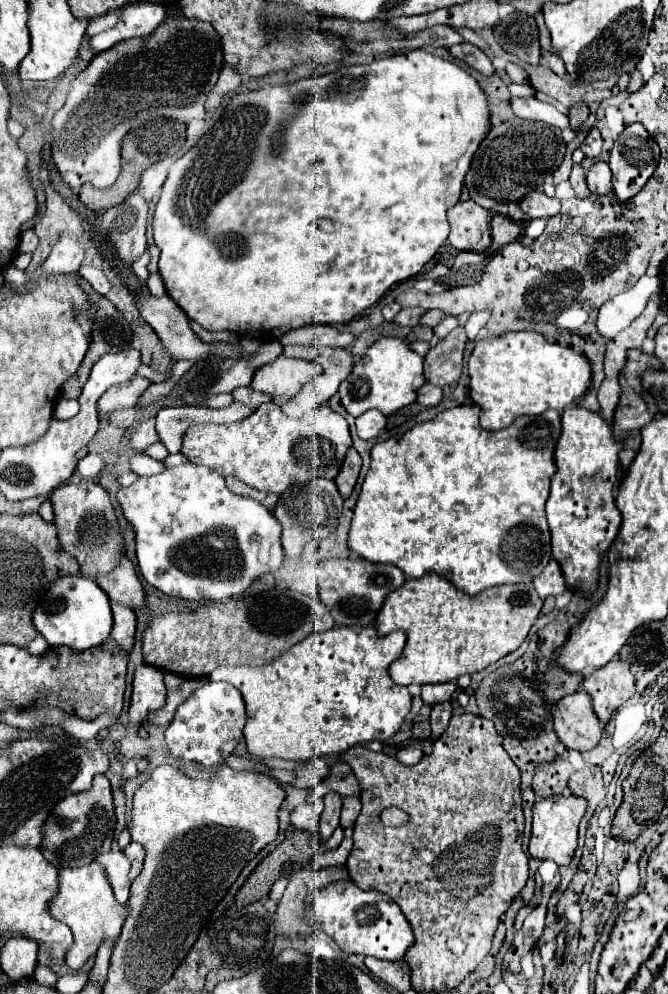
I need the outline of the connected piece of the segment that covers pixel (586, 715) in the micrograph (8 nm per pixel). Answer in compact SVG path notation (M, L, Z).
M584 691L562 697L552 707L554 731L566 749L590 751L602 737L602 725L594 715L590 697Z

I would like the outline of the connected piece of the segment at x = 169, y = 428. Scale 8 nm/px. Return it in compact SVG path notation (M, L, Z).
M232 403L226 409L210 409L210 407L162 407L156 431L160 441L166 445L170 453L178 453L182 447L182 439L188 427L198 423L234 423L248 417L252 409Z

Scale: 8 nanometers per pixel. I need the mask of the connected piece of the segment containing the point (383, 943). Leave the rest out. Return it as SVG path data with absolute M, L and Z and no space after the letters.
M334 883L318 891L314 897L314 907L308 911L308 921L320 925L322 931L348 955L400 961L414 945L412 927L396 901L378 891L360 891L354 883Z

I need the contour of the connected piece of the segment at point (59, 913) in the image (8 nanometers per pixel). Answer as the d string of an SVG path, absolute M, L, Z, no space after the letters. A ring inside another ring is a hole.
M90 863L78 869L60 869L60 891L50 903L50 913L54 919L66 923L74 935L74 945L66 955L66 965L70 969L80 969L90 957L96 955L104 939L118 939L128 911L130 909L126 905L118 905L114 899L112 887L108 885L108 879L100 865Z

